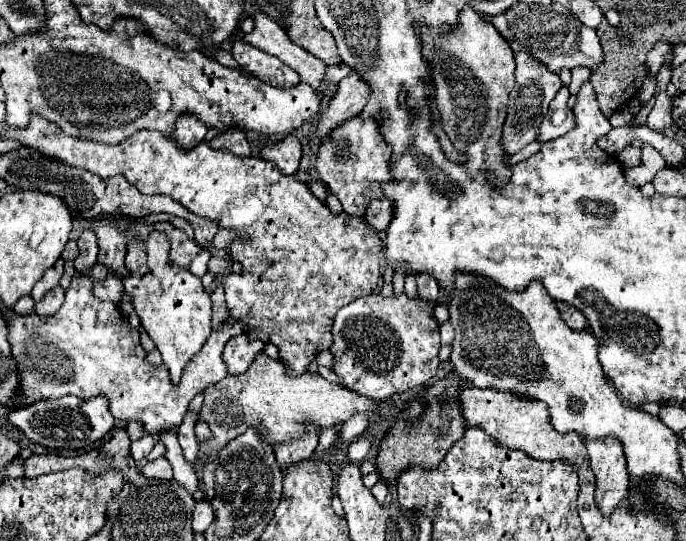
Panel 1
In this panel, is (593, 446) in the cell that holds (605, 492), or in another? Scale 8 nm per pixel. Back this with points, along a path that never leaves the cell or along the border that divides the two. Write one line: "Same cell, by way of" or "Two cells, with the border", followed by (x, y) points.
Same cell, by way of (604, 469)

